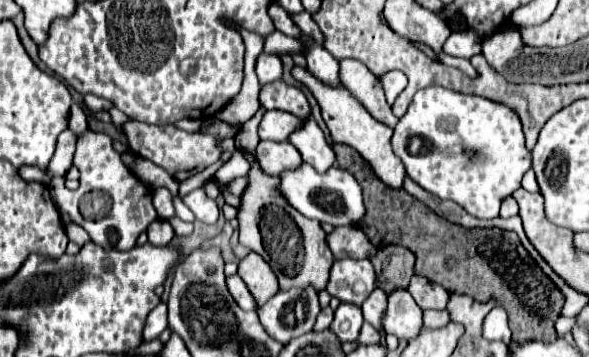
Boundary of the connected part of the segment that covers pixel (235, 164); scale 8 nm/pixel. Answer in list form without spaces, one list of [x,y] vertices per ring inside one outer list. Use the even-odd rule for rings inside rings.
[[[223,142],[223,148],[227,152],[231,152],[231,158],[215,172],[215,178],[221,180],[223,184],[227,184],[229,180],[237,178],[237,176],[243,176],[247,170],[249,170],[249,162],[245,160],[245,154],[241,150],[237,150],[233,144],[227,144]]]

